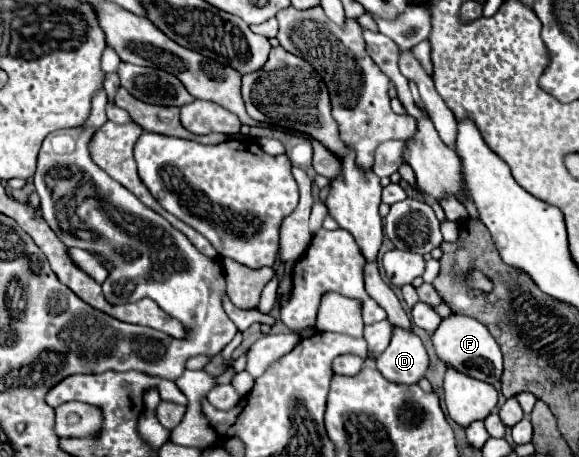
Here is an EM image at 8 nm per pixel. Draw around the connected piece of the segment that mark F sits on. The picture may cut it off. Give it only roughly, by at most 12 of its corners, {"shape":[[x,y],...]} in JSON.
{"shape":[[450,314],[432,334],[438,360],[498,384],[502,352],[476,318]]}

